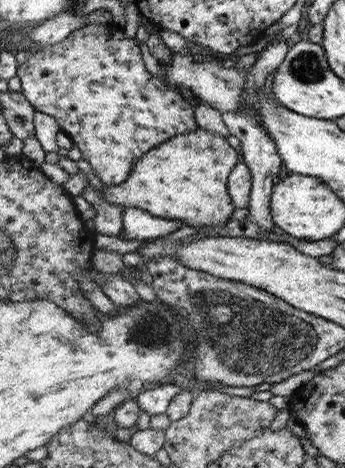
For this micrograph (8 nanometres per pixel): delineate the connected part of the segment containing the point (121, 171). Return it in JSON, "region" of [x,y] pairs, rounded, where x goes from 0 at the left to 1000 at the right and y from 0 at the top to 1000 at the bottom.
{"region":[[[258,49],[206,68],[200,79],[191,79],[183,88],[159,96],[125,98],[119,107],[99,113],[81,109],[78,118],[72,132],[52,139],[49,147],[49,158],[64,179],[61,201],[78,209],[78,216],[104,237],[159,252],[174,269],[174,278],[206,293],[214,312],[229,316],[238,325],[238,340],[252,342],[252,346],[264,350],[275,376],[281,376],[304,397],[357,391],[359,385],[371,380],[371,372],[380,368],[406,333],[417,331],[426,323],[438,323],[443,314],[478,306],[504,291],[542,286],[545,282],[574,276],[571,261],[565,261],[565,252],[559,252],[562,226],[554,226],[554,220],[542,222],[542,218],[525,209],[528,203],[519,201],[519,194],[507,197],[501,188],[484,184],[481,175],[467,175],[461,165],[449,167],[449,160],[438,162],[438,158],[426,154],[403,103],[391,98],[386,85],[362,81],[362,73],[357,73],[351,64],[333,64],[333,60],[316,60],[316,56],[281,56],[281,51]]]}

